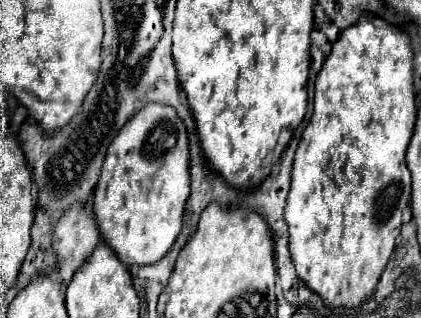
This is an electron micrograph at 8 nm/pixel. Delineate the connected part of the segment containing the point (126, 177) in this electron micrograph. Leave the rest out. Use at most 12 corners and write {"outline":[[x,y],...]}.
{"outline":[[147,104],[111,142],[93,212],[127,266],[159,262],[189,196],[183,120]]}

